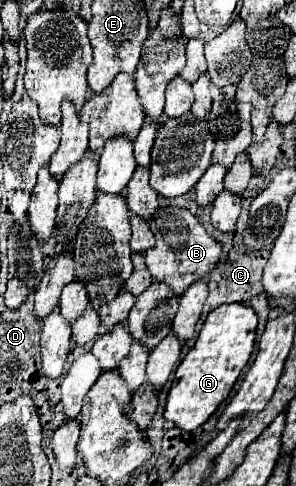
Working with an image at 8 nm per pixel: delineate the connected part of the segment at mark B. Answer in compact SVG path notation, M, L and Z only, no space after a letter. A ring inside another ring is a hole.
M159 204L149 228L155 236L155 246L145 252L147 268L155 282L167 284L175 296L181 296L193 282L207 278L219 264L221 244L205 232L199 220L185 208Z

